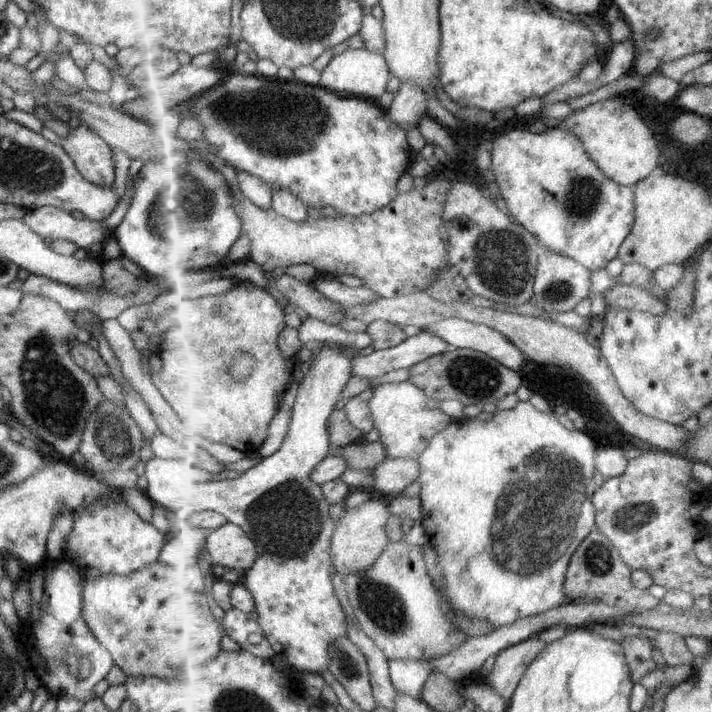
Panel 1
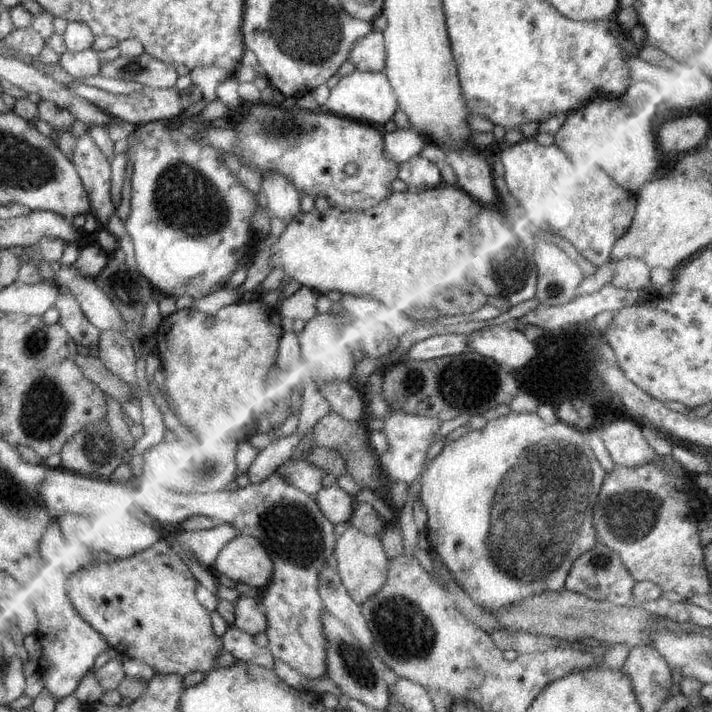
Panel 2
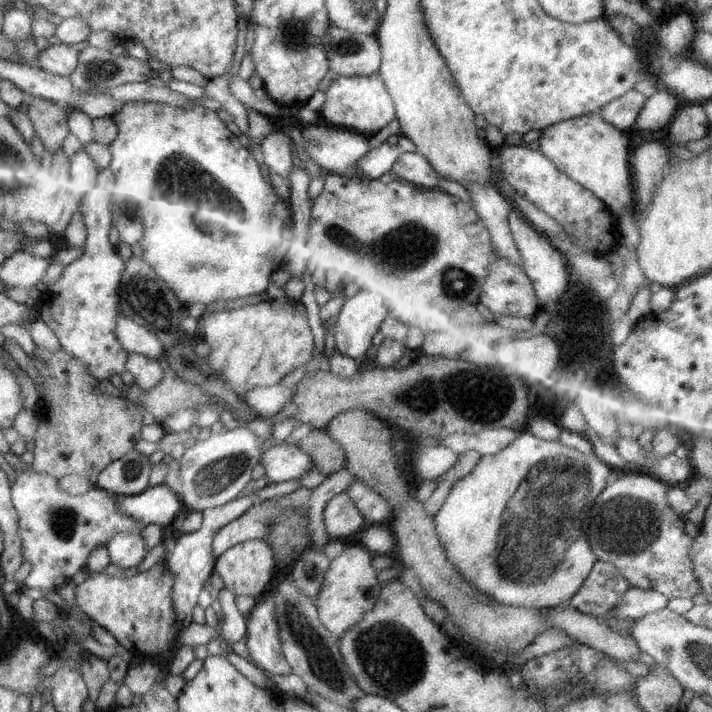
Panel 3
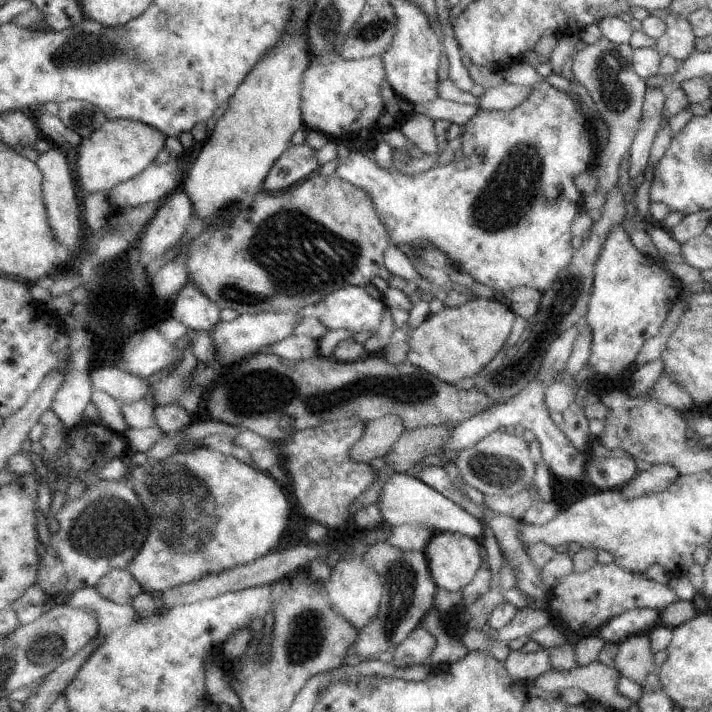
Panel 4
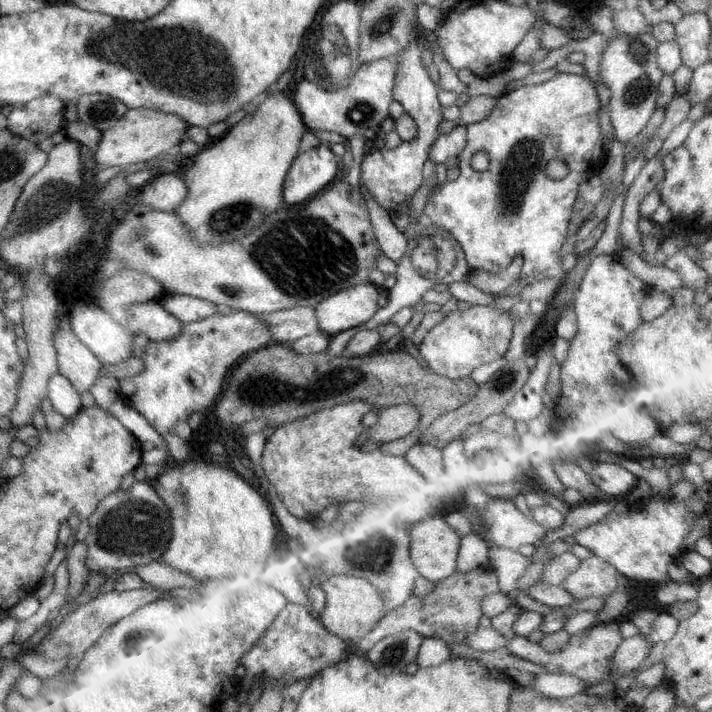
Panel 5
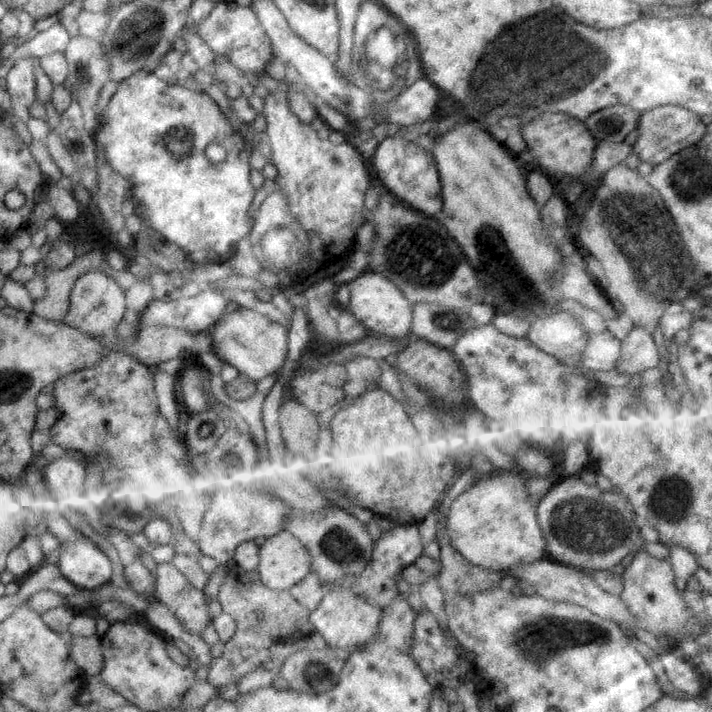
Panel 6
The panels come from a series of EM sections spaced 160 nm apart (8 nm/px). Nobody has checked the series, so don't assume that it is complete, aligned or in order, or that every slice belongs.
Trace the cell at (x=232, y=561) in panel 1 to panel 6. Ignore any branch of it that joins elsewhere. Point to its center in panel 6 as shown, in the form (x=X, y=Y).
(x=283, y=561)

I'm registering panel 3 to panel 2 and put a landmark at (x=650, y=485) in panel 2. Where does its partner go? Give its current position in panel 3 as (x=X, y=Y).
(x=654, y=492)

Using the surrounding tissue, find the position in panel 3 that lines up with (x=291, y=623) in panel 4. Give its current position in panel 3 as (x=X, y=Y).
(x=411, y=650)

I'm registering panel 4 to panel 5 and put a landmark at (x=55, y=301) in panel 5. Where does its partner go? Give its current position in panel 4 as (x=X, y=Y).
(x=84, y=320)

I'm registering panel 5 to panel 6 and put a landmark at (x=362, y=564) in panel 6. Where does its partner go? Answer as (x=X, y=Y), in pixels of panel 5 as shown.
(x=343, y=562)

